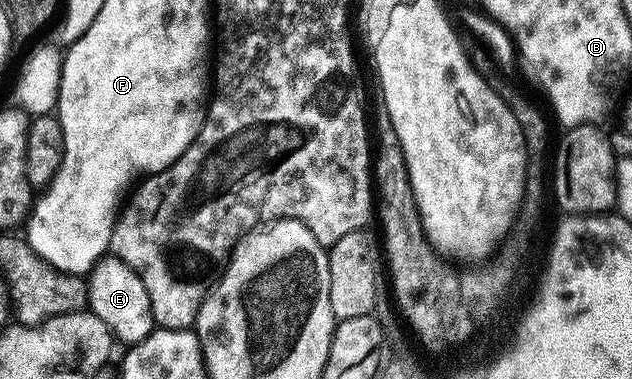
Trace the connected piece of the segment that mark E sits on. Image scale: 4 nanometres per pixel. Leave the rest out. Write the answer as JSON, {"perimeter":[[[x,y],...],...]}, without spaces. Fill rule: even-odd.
{"perimeter":[[[113,256],[99,257],[88,274],[88,306],[104,324],[108,324],[110,333],[119,343],[137,344],[142,342],[155,329],[152,308],[148,292],[140,276],[128,264]]]}

